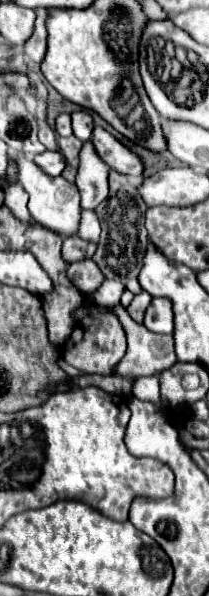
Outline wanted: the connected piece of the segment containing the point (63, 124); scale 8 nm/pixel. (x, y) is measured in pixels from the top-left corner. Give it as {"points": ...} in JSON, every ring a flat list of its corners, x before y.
{"points":[[68,113,58,115,58,117,56,117,54,127,56,127,56,133,58,133,60,137,70,137,70,135,72,135,72,127,70,127,70,115,68,115]]}

